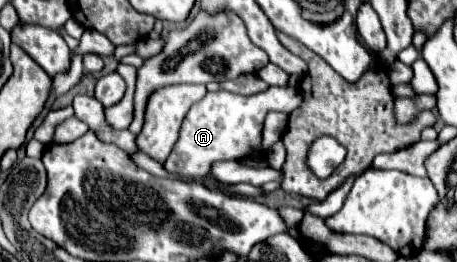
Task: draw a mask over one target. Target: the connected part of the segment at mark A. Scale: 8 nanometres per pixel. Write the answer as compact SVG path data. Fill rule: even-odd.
M271 86L265 92L253 96L241 96L233 92L207 92L201 102L195 102L187 112L181 136L165 162L169 172L177 172L181 176L207 176L209 166L215 160L241 160L253 154L263 154L261 150L261 128L265 114L271 110L281 108L281 112L293 112L301 106L303 96L289 86L277 88Z

